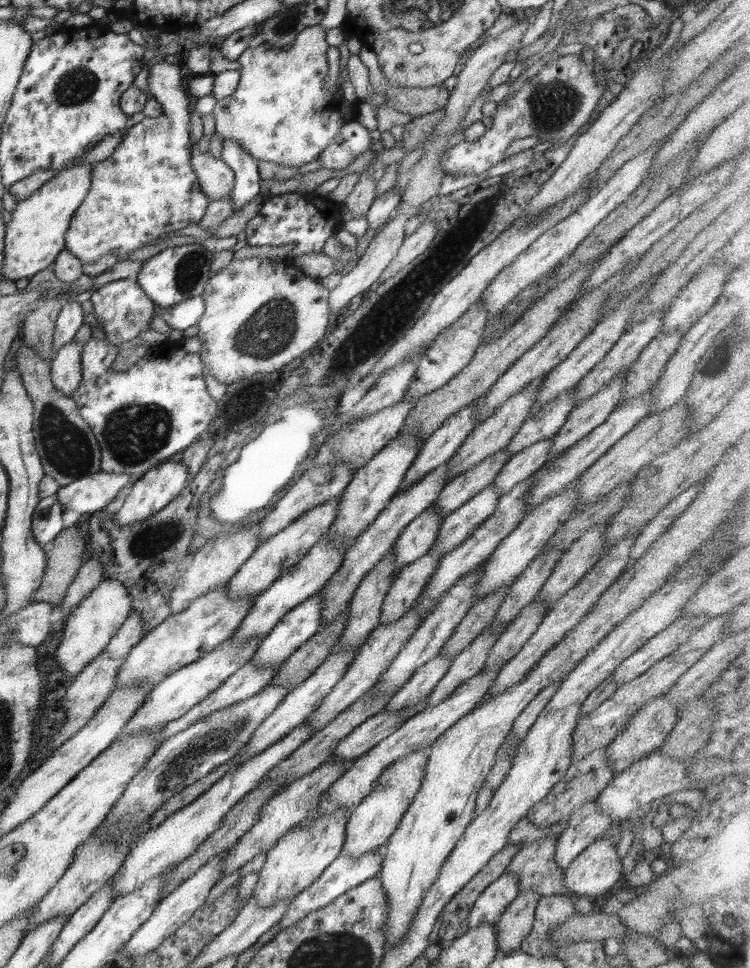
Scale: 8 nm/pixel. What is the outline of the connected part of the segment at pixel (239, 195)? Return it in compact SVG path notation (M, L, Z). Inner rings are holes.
M224 140L221 159L235 172L234 190L229 195L234 212L240 211L261 192L258 161L235 140Z

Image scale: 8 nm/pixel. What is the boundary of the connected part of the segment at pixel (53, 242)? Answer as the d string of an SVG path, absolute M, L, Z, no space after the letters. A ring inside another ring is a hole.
M83 164L68 166L65 170L57 171L46 184L34 192L28 199L20 201L12 212L12 220L6 224L4 230L4 267L2 278L16 282L22 278L32 278L38 272L53 265L60 251L65 249L65 237L70 222L76 210L82 205L88 195L91 186L91 170L95 164Z

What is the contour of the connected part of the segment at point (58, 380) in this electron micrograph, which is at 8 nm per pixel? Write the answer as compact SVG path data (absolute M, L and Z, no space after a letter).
M69 341L51 360L51 379L64 396L72 398L82 380L82 348L84 342Z

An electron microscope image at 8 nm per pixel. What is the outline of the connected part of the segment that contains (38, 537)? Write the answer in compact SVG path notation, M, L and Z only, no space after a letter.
M54 494L41 499L36 505L35 513L31 520L33 539L43 546L49 546L61 533L62 514L64 510L58 503L58 496Z

